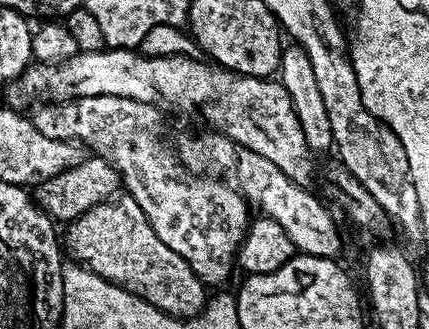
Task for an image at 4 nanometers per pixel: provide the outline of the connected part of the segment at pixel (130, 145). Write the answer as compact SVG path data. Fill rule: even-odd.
M89 96L88 98L80 98L66 103L46 102L41 106L35 107L32 112L32 119L36 130L40 130L40 134L44 134L44 138L56 138L57 140L72 140L85 146L91 153L97 154L103 160L114 167L120 177L121 183L124 185L125 191L134 197L134 201L140 206L140 210L144 210L144 214L148 218L148 222L152 226L152 230L156 230L156 234L160 238L160 242L164 242L164 246L169 246L171 250L176 250L176 254L180 254L180 258L184 258L188 262L188 266L192 266L192 270L201 278L202 283L207 286L213 284L222 284L230 276L230 271L236 268L236 257L238 249L242 244L242 240L246 236L247 228L250 227L252 221L251 214L248 211L248 205L245 196L238 191L237 188L229 183L221 184L218 180L202 180L201 175L195 174L185 164L181 163L177 155L171 154L166 156L166 148L162 145L162 112L161 107L145 104L144 102L136 102L132 98L116 98L115 96Z

